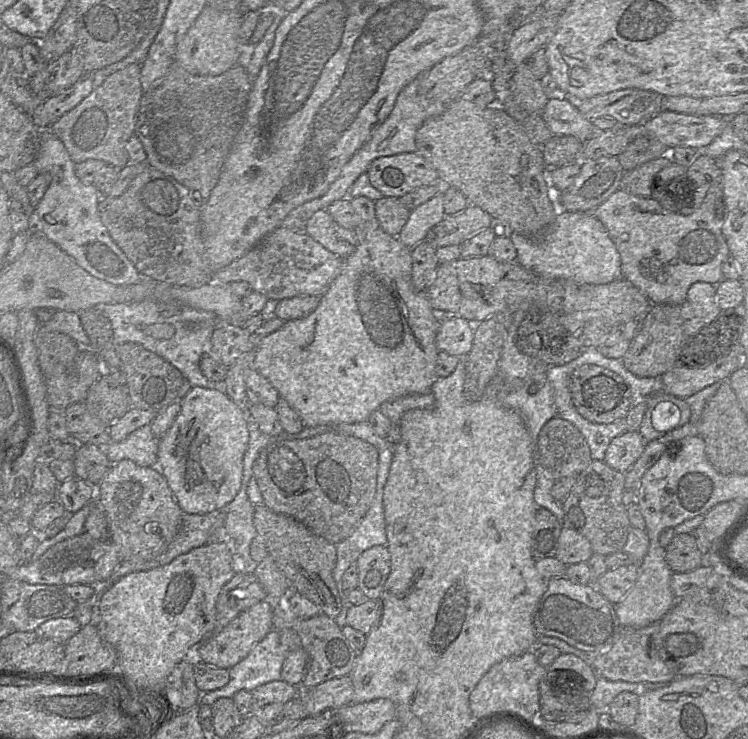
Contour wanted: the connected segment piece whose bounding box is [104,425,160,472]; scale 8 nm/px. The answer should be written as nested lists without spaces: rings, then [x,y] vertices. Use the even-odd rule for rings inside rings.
[[[150,425],[136,429],[121,442],[110,442],[105,446],[105,454],[111,464],[128,459],[138,466],[151,467],[160,471],[158,466],[158,445]]]

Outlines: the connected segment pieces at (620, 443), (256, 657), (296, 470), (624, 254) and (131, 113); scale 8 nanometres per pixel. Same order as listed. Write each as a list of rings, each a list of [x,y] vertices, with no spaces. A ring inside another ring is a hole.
[[[626,431],[611,441],[603,461],[612,469],[626,473],[641,456],[646,443],[638,431]]]
[[[273,629],[254,646],[251,652],[238,664],[229,669],[229,682],[220,689],[202,693],[199,704],[212,706],[220,698],[232,698],[240,690],[253,691],[255,688],[272,681],[281,680],[281,670],[287,652],[280,642],[280,631]]]
[[[326,432],[305,439],[280,439],[264,447],[253,463],[253,475],[264,505],[293,517],[316,535],[338,544],[353,534],[376,495],[379,453],[360,438]]]
[[[720,184],[708,190],[702,204],[693,213],[671,212],[653,197],[643,198],[618,189],[593,210],[594,216],[607,229],[621,257],[623,278],[631,282],[651,304],[681,306],[687,300],[690,286],[696,282],[717,285],[724,277],[722,265],[730,255],[722,225],[726,219],[723,190]]]
[[[140,64],[109,75],[77,106],[62,115],[50,126],[50,131],[64,144],[75,164],[96,159],[109,166],[123,168],[128,164],[127,141],[134,135],[136,114],[143,95]]]

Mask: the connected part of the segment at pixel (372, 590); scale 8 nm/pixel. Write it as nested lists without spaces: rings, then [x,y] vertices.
[[[377,545],[365,550],[357,559],[358,589],[368,599],[377,600],[391,572],[391,555],[386,546]]]

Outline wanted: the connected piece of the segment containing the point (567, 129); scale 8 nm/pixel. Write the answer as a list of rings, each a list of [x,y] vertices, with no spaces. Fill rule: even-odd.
[[[569,98],[548,99],[541,117],[553,135],[574,136],[586,142],[599,133],[592,121],[580,113],[575,101]]]

